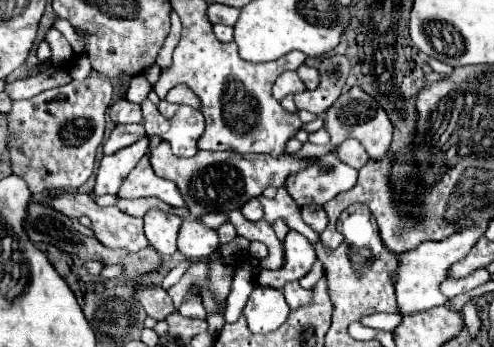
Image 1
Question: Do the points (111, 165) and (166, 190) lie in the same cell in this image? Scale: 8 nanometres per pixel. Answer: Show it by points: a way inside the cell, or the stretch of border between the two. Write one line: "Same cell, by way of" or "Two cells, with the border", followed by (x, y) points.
Two cells, with the border (117, 194), (127, 175), (129, 175), (135, 168), (135, 165), (141, 160), (141, 157), (148, 151), (150, 147), (148, 136)

